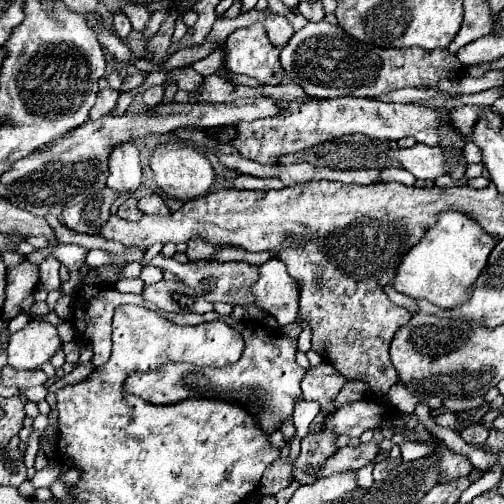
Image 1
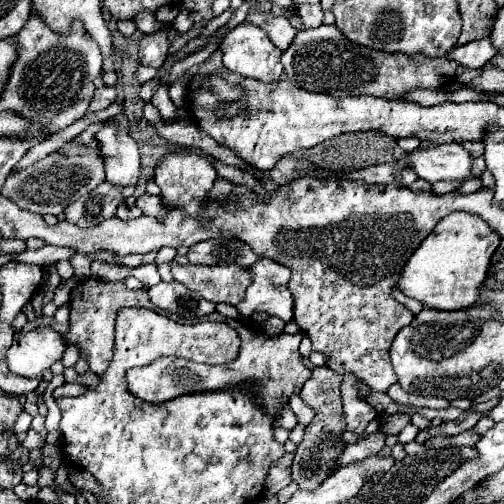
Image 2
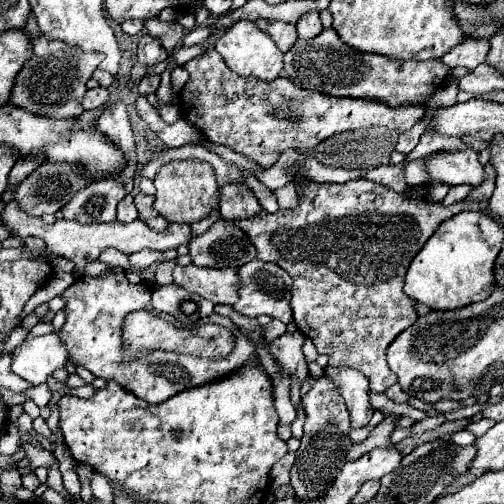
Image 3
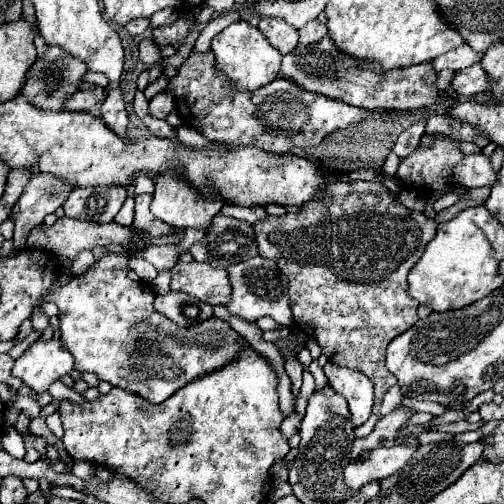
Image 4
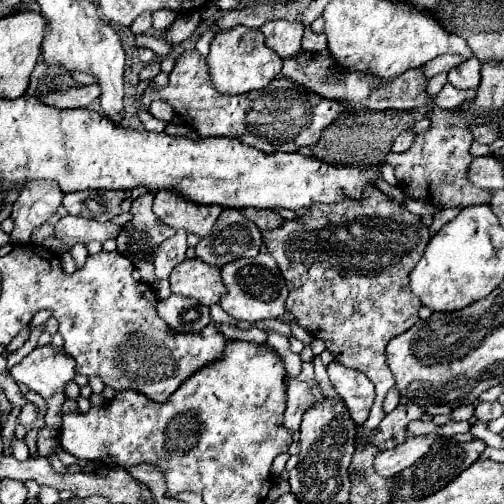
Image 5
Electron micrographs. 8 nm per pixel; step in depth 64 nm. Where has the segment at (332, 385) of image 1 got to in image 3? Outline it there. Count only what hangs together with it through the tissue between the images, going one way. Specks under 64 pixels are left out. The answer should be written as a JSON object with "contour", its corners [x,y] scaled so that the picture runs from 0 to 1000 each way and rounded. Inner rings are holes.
{"contour":[[[647,746],[631,750],[619,766],[619,774],[599,790],[603,813],[607,813],[607,837],[603,837],[603,865],[599,881],[587,897],[583,925],[575,933],[575,960],[595,992],[627,992],[651,976],[663,948],[671,944],[675,929],[687,921],[690,889],[698,885],[694,873],[694,821],[687,813],[683,790]]]}

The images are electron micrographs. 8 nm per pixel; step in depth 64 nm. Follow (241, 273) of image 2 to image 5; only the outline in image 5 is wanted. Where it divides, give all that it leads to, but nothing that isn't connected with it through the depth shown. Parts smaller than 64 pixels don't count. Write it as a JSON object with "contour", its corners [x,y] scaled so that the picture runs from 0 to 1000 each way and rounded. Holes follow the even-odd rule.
{"contour":[[[373,512],[341,536],[337,575],[341,583],[385,591],[405,607],[429,603],[437,587],[448,579],[437,556],[437,532],[409,524],[393,512]]]}

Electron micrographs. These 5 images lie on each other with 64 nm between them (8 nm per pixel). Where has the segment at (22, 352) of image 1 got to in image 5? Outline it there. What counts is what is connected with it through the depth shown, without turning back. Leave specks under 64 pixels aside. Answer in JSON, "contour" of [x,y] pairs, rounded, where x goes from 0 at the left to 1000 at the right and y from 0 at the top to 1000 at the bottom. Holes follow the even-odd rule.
{"contour":[[[79,687],[79,690],[67,690],[40,722],[32,722],[24,734],[20,734],[20,742],[28,746],[28,742],[36,742],[36,750],[28,746],[28,754],[32,758],[44,758],[44,762],[52,762],[60,774],[67,774],[67,778],[75,778],[87,794],[91,794],[93,802],[93,817],[87,825],[87,833],[93,845],[99,849],[115,849],[121,847],[123,831],[119,827],[119,813],[123,802],[131,794],[131,766],[135,766],[135,758],[143,758],[147,754],[147,746],[151,746],[151,734],[147,734],[147,714],[127,698],[127,694],[115,694],[115,690],[103,690],[103,687]]]}

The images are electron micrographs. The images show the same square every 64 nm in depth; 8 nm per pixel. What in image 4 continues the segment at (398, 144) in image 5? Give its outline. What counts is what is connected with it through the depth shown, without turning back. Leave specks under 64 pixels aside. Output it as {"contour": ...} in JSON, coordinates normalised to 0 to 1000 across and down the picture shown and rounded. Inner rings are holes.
{"contour":[[[833,238],[833,242],[817,246],[810,258],[802,258],[802,262],[790,270],[790,278],[786,278],[778,302],[790,306],[794,313],[798,313],[798,310],[810,310],[810,306],[833,286],[833,274],[841,270],[841,246],[845,246],[845,238]]]}

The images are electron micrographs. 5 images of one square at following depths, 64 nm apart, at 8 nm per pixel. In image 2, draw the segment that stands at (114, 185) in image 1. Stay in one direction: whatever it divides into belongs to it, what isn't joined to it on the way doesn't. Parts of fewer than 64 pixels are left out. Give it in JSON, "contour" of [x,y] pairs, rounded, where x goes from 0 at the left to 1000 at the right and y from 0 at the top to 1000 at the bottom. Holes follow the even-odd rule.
{"contour":[[[246,222],[210,238],[194,258],[202,306],[210,310],[210,357],[234,369],[270,365],[278,345],[274,286],[258,266],[258,242]]]}

